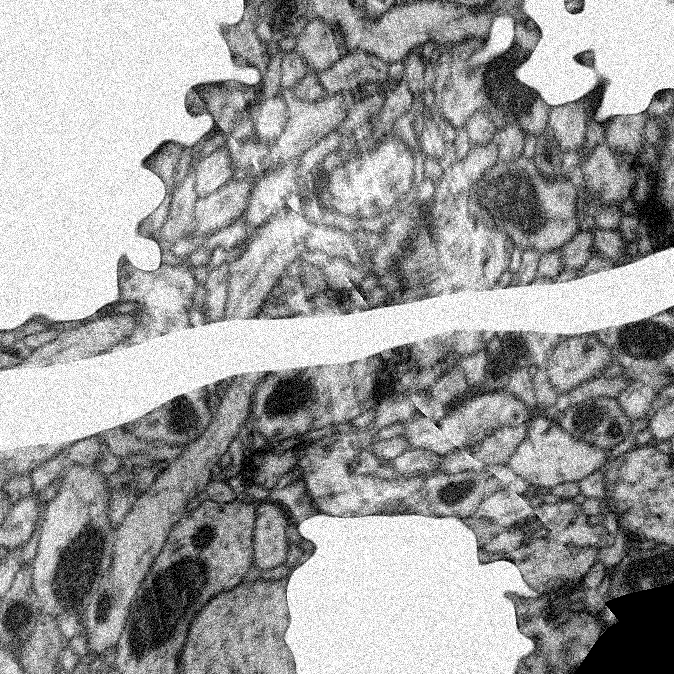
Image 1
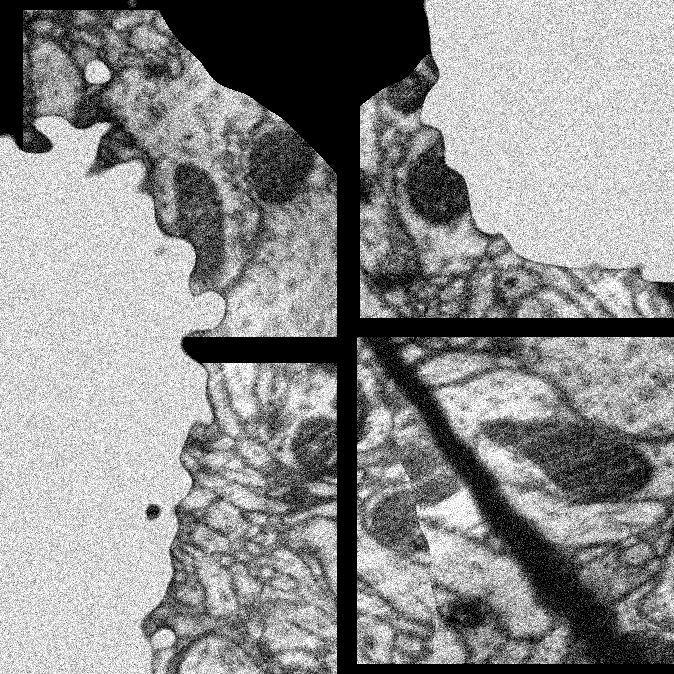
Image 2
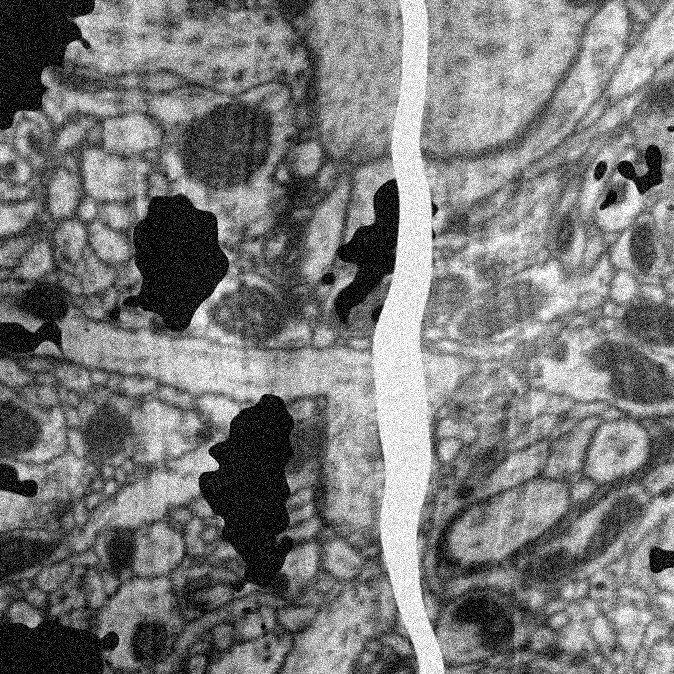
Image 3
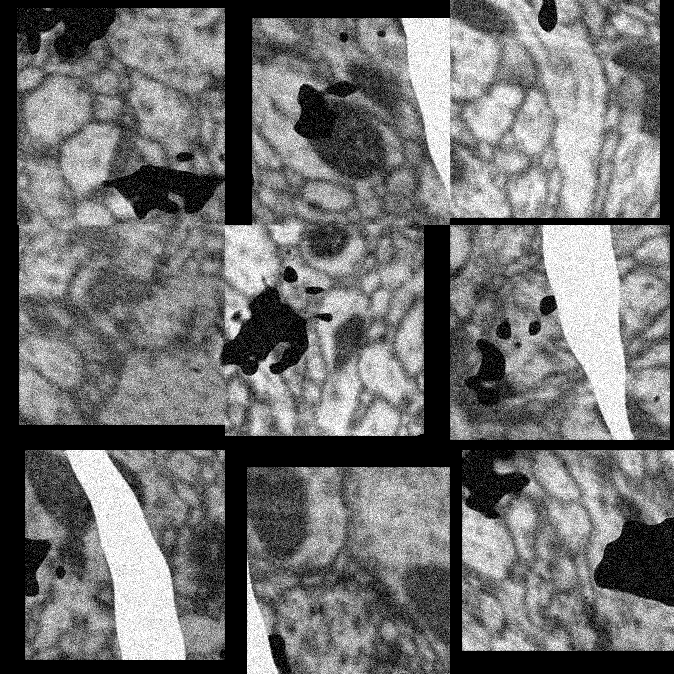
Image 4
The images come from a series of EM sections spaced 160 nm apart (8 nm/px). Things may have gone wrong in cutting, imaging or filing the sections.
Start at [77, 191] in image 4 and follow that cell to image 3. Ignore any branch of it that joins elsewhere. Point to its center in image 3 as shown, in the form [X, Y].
[126, 135]

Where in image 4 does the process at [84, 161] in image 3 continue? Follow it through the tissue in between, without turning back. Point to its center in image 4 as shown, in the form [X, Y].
[199, 634]

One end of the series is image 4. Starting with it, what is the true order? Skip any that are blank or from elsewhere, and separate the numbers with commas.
4, 1, 2, 3

